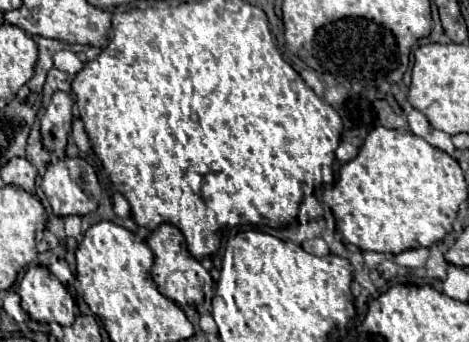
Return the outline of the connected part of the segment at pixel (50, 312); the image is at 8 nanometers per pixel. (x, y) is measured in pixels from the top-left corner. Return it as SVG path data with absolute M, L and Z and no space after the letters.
M30 265L18 285L22 309L40 323L72 325L76 319L76 303L64 285L42 265Z

